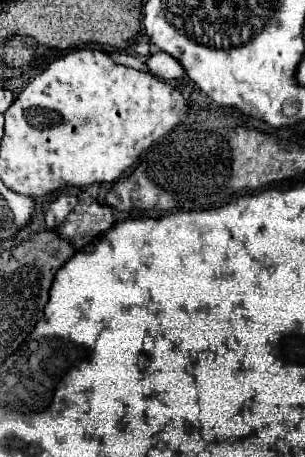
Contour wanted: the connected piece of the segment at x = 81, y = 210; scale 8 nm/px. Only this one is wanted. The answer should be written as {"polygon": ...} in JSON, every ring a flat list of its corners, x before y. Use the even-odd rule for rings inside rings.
{"polygon":[[79,202,73,212,65,218,65,222,55,228,55,232,61,238,67,238,75,246,75,250,81,250,91,244,97,236,107,232,111,226,113,212,109,206,101,206,97,202]]}

